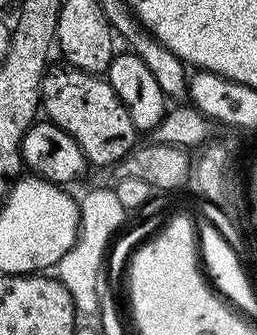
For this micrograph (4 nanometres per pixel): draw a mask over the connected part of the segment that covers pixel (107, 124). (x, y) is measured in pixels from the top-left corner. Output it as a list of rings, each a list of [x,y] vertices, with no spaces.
[[[49,68],[40,84],[42,113],[53,125],[62,127],[78,147],[82,147],[89,166],[119,165],[121,159],[138,144],[138,131],[130,119],[130,111],[122,107],[122,99],[114,95],[114,87],[103,76],[81,69]]]

